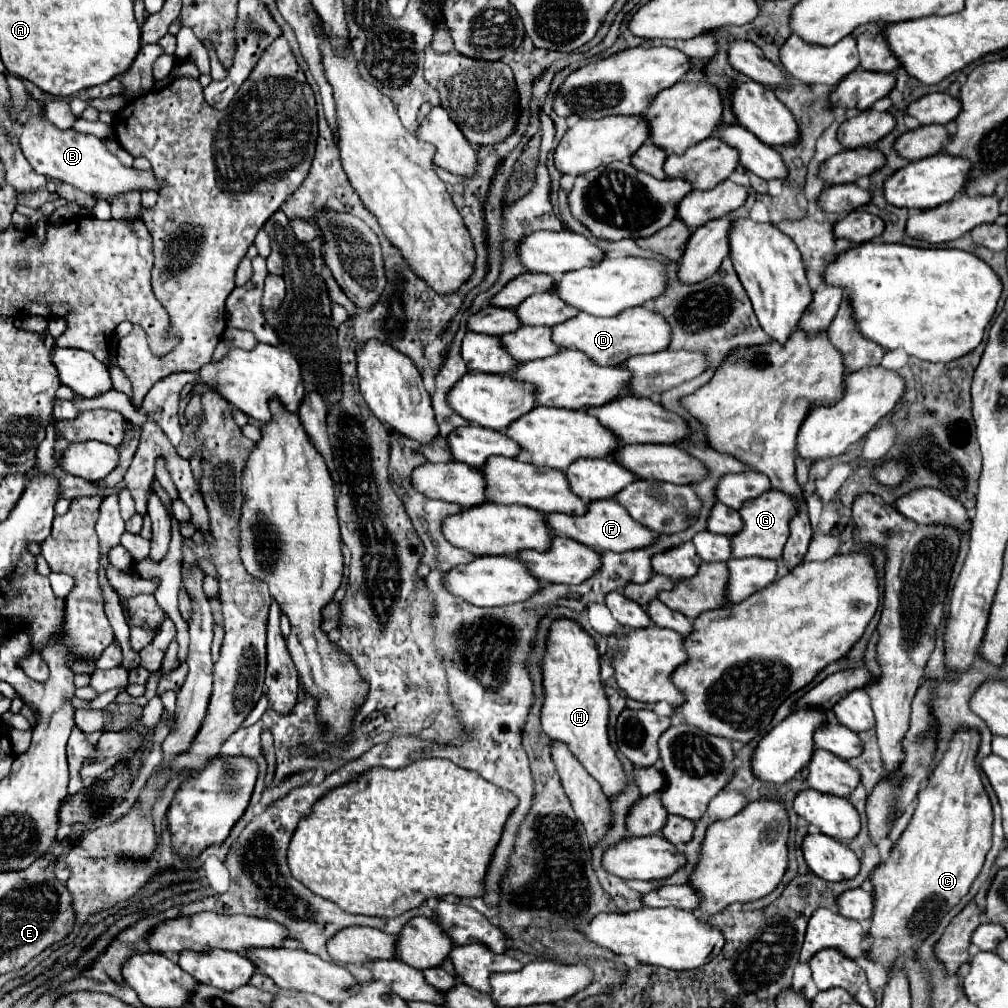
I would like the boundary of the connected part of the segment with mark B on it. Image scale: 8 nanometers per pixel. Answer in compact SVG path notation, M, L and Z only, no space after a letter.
M39 114L29 118L29 122L23 124L19 146L29 160L29 164L35 168L35 172L73 184L75 188L83 190L89 196L101 196L105 200L113 198L115 194L129 192L129 190L143 190L143 188L155 188L159 190L159 180L151 172L139 172L135 168L125 168L99 138L93 138L93 134L77 134L77 130L61 130L55 124L47 120L47 116Z

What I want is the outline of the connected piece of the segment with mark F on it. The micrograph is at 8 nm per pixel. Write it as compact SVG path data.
M611 498L605 500L593 500L589 502L589 512L581 514L581 516L567 516L567 514L545 514L547 526L551 528L551 532L555 532L557 536L567 536L573 538L575 542L581 542L597 552L601 550L611 550L611 552L625 552L625 550L635 550L635 548L643 548L655 542L657 534L645 526L641 526L639 522L635 522L625 508L621 508L617 502L613 502Z

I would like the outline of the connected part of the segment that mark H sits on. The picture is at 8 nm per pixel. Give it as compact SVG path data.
M557 618L547 634L545 652L541 660L545 702L541 708L543 732L565 742L585 770L601 784L607 796L625 788L625 774L607 736L609 698L599 676L599 652L595 640L571 618Z

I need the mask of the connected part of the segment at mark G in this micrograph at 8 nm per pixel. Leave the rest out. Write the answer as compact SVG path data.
M769 490L759 498L751 498L745 506L741 506L739 514L743 520L743 528L729 536L731 538L731 558L777 558L783 552L783 546L789 536L789 518L795 512L795 500L779 490Z

